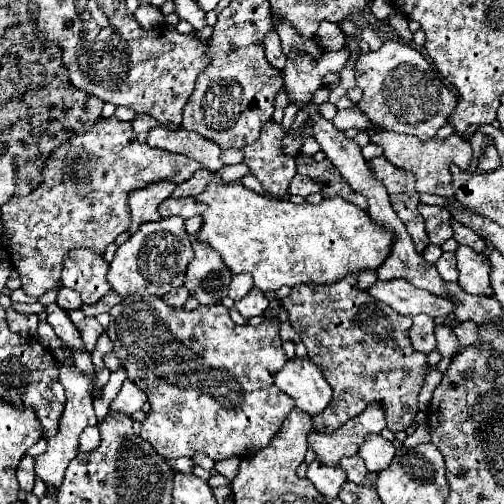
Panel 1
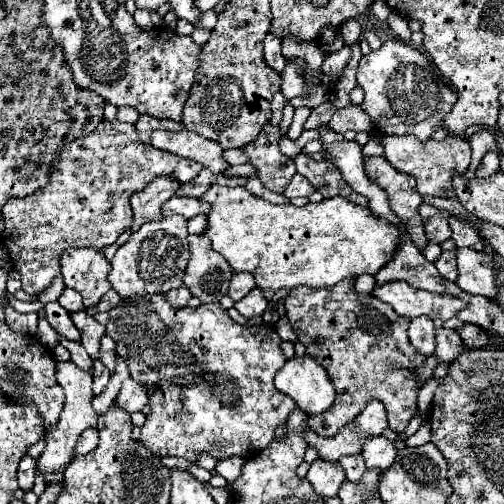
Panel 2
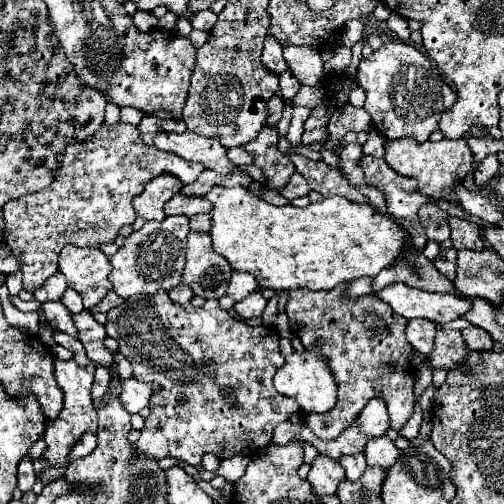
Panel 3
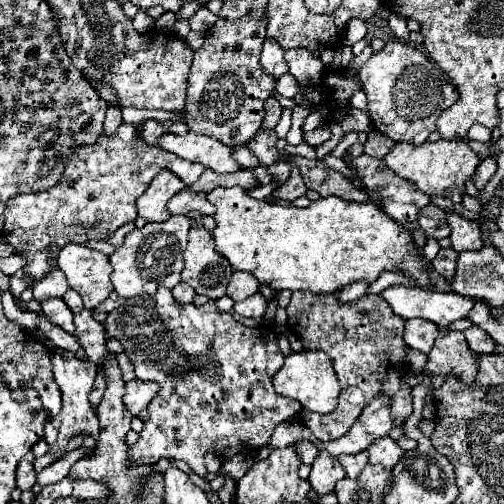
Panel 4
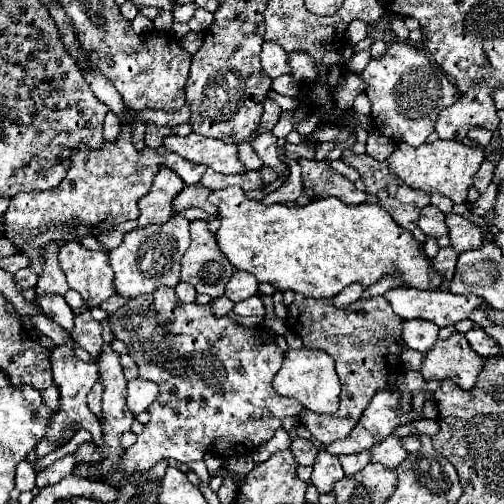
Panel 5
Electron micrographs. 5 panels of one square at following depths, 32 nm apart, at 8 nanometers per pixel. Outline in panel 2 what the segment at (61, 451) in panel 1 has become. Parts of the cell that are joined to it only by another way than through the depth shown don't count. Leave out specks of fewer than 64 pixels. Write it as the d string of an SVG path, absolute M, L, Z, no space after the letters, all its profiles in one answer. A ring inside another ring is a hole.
M58 362L56 364L56 380L60 382L60 386L66 392L66 402L64 402L64 410L58 418L58 424L52 428L52 432L46 434L46 450L36 460L38 472L46 480L46 484L60 484L62 482L64 470L66 470L68 462L74 458L74 448L76 448L80 432L86 428L94 428L96 418L98 418L94 408L92 408L94 396L92 396L92 374L90 372L80 370L74 362Z

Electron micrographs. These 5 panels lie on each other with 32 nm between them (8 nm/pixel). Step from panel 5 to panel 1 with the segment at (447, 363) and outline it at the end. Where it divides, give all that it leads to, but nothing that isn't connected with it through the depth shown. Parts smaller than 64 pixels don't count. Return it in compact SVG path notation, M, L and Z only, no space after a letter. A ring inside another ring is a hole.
M436 324L434 326L436 338L438 338L438 350L442 356L454 356L456 352L460 352L460 344L456 340L456 336L452 334L452 330L446 324Z

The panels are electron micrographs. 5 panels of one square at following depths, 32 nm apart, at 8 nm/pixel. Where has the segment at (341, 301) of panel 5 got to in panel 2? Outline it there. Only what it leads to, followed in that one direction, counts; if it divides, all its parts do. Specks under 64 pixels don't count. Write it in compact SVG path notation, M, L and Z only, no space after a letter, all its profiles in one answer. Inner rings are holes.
M360 274L356 280L354 280L354 290L356 292L364 292L368 294L376 284L376 278L372 274Z

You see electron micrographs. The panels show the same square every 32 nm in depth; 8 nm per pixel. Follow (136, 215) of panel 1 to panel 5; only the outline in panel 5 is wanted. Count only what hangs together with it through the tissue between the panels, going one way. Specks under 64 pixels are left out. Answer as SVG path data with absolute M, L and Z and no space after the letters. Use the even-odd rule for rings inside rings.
M166 166L160 168L160 172L152 182L150 192L138 200L138 208L140 208L138 226L162 224L164 220L170 220L172 218L170 202L184 186L186 184L170 168Z

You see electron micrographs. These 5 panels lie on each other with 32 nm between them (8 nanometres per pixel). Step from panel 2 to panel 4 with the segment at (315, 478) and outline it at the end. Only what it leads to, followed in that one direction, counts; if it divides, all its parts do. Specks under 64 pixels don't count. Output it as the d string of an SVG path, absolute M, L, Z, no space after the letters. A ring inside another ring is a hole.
M320 452L312 464L312 472L308 476L308 482L316 490L316 494L322 496L322 494L332 494L336 482L342 480L344 476L346 476L346 472L340 466L338 458L332 458L326 452L324 454Z

